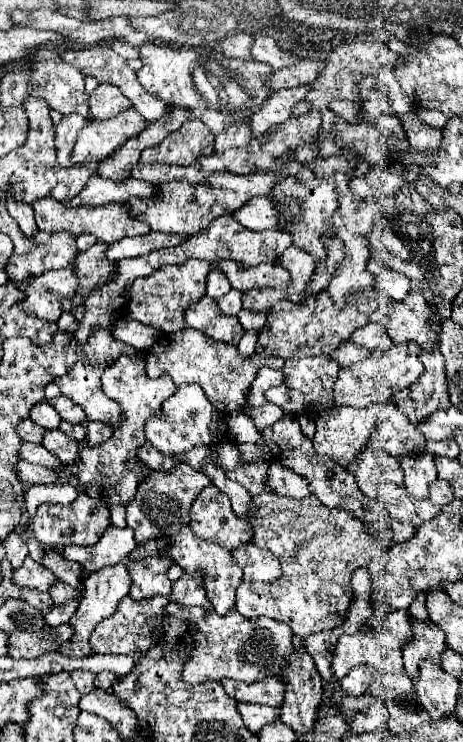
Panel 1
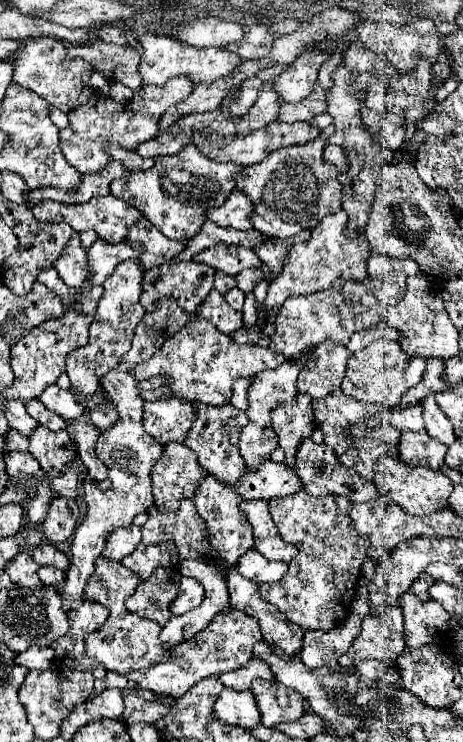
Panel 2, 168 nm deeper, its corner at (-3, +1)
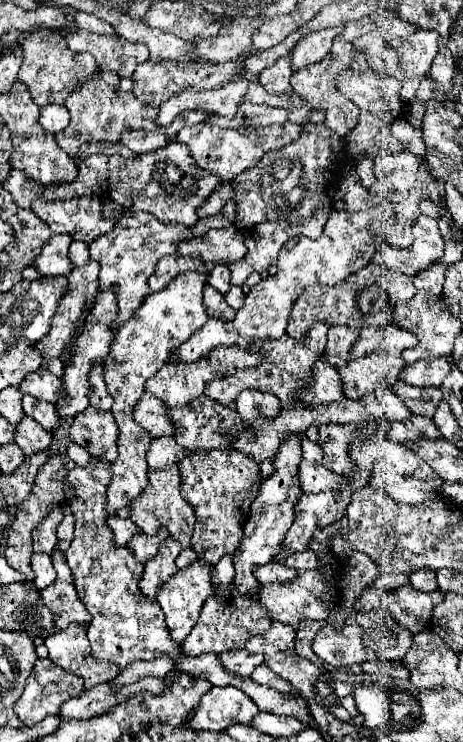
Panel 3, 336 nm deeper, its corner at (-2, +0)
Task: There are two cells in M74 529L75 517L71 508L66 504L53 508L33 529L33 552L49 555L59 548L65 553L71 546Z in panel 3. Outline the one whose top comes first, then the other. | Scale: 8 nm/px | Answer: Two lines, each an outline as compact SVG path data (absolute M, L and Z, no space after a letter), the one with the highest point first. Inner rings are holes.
M61 505L63 511L63 522L61 522L59 528L57 529L57 548L60 549L61 552L66 552L68 547L71 546L74 529L75 529L75 517L74 514L68 505Z
M57 506L37 523L32 532L33 552L51 554L57 548L57 529L63 522L63 511Z

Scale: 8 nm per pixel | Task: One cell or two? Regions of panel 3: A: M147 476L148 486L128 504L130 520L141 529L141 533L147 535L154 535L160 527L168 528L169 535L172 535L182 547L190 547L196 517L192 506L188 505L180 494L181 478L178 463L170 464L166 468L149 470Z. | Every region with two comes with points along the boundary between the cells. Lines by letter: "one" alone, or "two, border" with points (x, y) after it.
A: one

